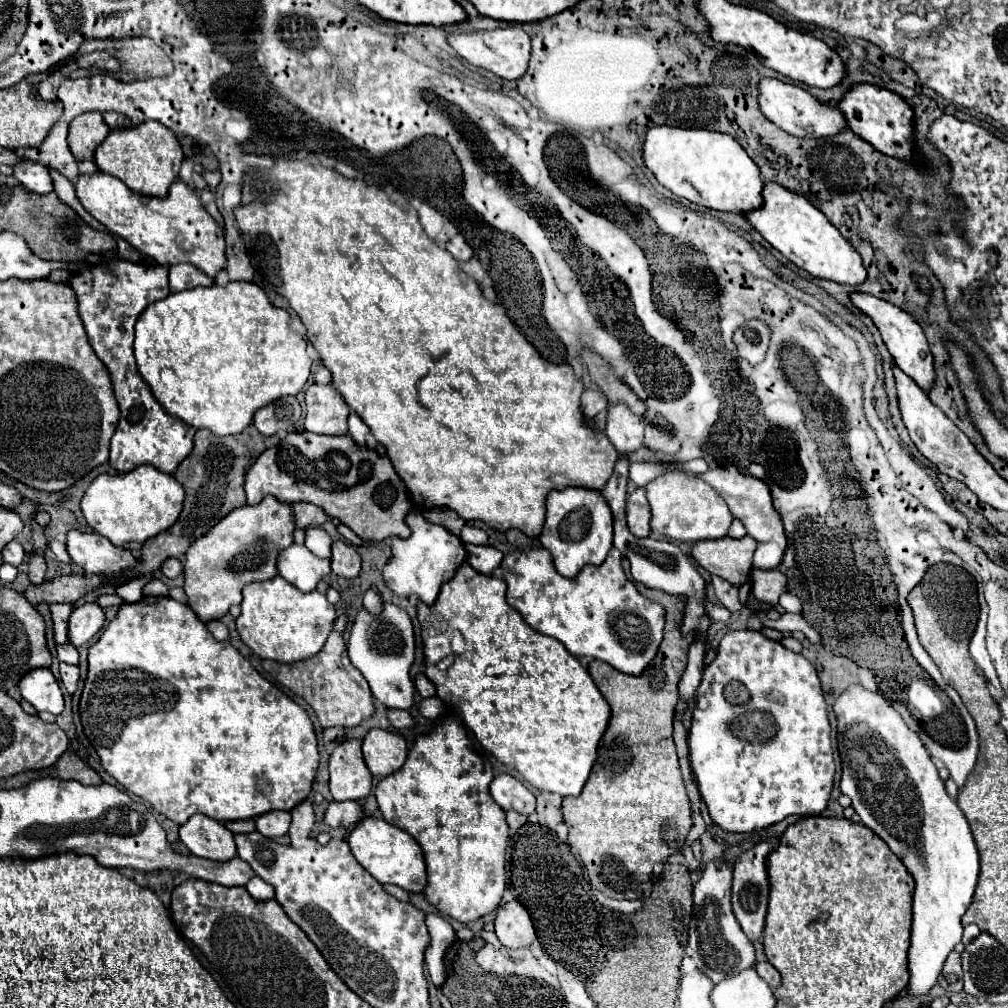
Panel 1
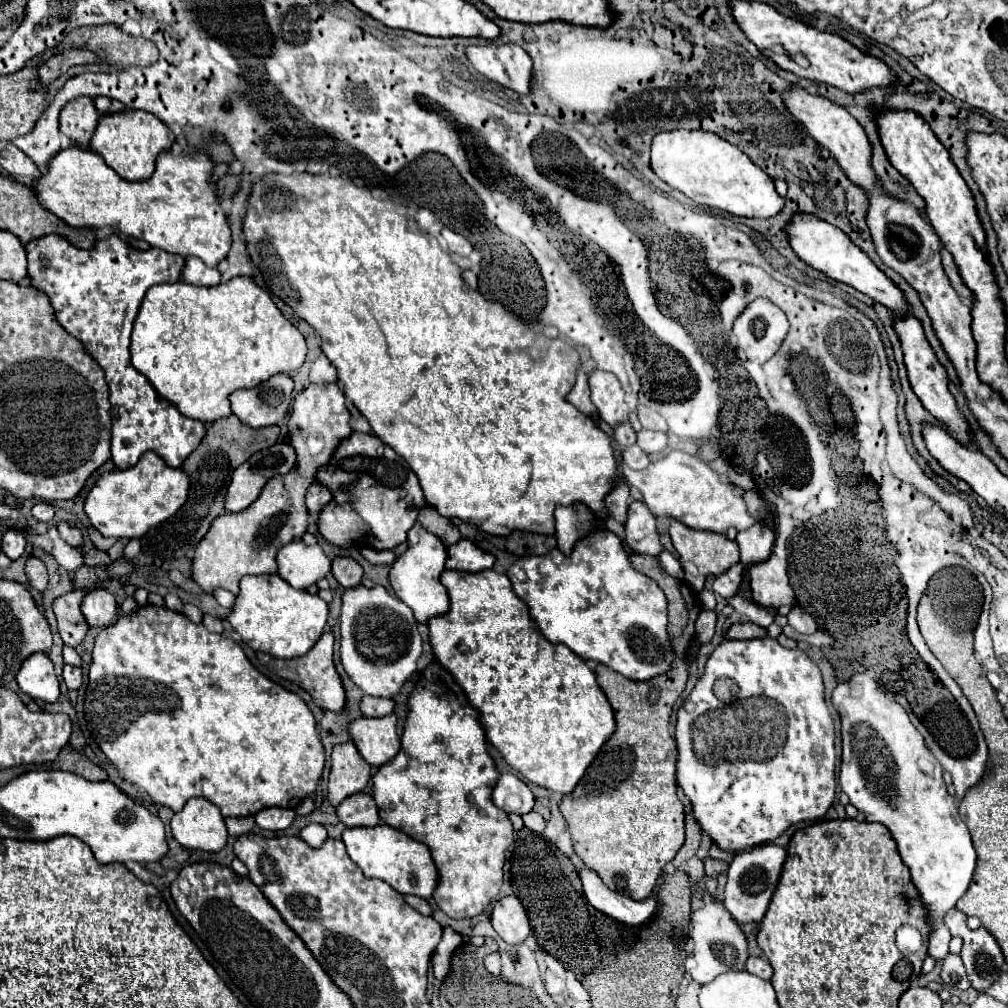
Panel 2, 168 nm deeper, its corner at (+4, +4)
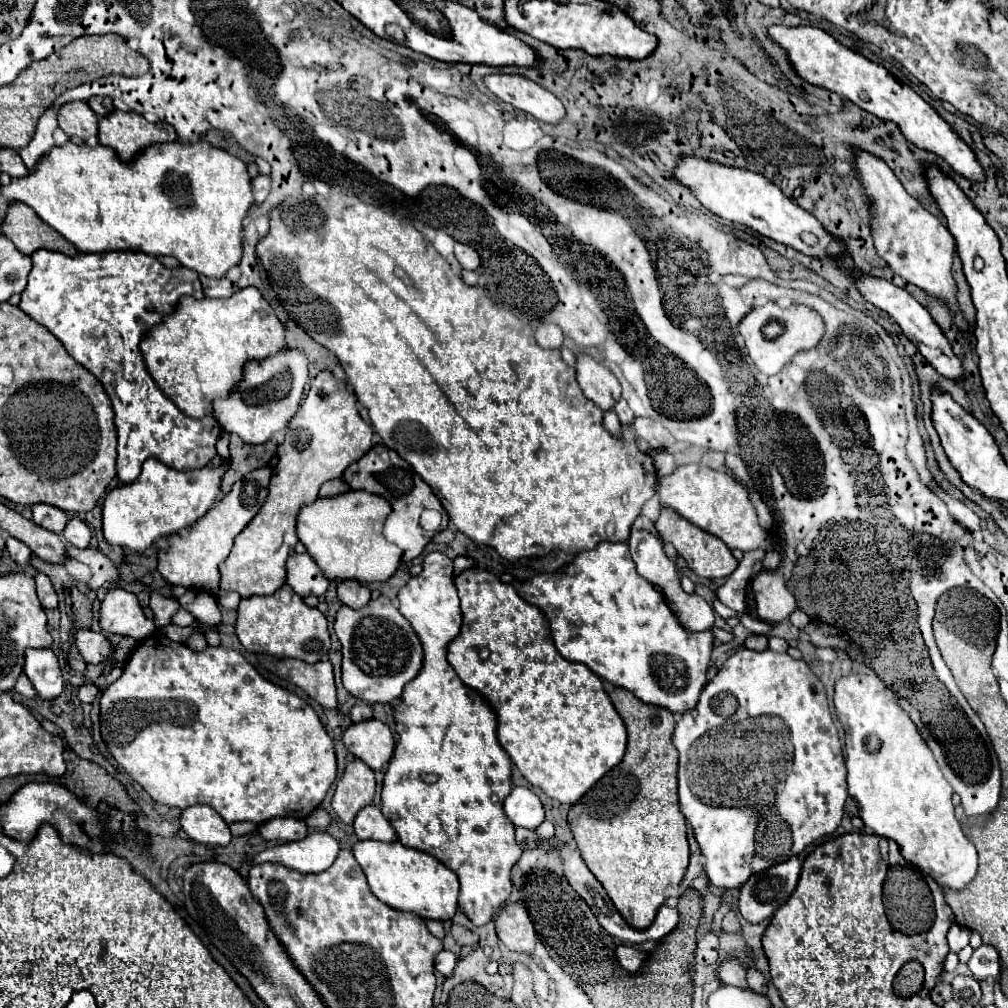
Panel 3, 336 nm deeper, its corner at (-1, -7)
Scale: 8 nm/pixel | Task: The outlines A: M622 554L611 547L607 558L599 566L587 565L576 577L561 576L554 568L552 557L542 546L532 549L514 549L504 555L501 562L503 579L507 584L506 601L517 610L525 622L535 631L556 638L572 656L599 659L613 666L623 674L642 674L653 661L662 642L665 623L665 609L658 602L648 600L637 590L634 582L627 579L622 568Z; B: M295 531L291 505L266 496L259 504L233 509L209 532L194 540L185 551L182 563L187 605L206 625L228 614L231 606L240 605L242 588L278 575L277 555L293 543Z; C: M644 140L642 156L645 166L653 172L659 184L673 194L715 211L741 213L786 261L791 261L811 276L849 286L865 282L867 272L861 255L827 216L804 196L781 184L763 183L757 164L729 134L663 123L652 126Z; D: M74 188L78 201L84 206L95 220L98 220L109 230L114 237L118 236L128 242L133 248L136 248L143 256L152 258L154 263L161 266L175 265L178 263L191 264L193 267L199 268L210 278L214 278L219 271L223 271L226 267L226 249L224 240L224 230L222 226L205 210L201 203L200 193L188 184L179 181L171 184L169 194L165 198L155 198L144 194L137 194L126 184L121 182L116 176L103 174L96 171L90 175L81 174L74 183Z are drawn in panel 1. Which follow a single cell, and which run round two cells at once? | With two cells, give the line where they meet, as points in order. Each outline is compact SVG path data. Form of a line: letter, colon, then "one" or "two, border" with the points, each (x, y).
A: one
B: one
C: two, border (764, 183), (760, 192), (761, 203), (741, 213)
D: one

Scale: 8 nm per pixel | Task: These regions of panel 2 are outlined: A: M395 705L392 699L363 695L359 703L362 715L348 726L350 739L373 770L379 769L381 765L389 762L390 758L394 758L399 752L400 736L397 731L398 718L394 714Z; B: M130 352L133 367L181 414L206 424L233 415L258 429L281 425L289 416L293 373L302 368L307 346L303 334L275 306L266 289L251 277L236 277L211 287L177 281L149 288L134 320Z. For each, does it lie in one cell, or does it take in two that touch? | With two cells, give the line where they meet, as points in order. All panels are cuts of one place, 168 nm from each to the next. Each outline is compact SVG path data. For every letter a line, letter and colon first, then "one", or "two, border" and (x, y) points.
A: two, border (393, 713), (380, 714), (378, 716), (361, 715)
B: two, border (292, 374), (278, 371), (253, 387), (232, 391), (227, 398), (232, 414)

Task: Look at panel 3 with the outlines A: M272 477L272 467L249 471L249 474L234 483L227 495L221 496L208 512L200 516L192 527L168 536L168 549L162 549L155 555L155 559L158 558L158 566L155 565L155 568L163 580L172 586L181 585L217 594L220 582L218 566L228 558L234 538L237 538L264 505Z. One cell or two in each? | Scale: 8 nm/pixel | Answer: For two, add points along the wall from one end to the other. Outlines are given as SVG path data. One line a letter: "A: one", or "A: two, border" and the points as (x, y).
A: one

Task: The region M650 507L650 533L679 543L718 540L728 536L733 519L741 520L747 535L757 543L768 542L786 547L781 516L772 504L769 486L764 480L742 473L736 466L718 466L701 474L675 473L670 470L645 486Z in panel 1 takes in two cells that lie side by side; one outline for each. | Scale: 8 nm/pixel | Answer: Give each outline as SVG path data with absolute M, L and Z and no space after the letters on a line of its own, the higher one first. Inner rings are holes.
M718 466L708 469L701 474L691 474L714 488L715 492L725 500L734 519L741 520L747 535L757 543L768 542L782 548L786 547L786 535L781 522L781 516L772 504L772 495L769 486L764 480L742 473L736 466Z
M670 470L657 476L645 486L646 498L650 507L650 533L655 538L666 538L679 543L705 540L718 540L728 536L732 516L727 503L709 484L688 473L675 473Z

